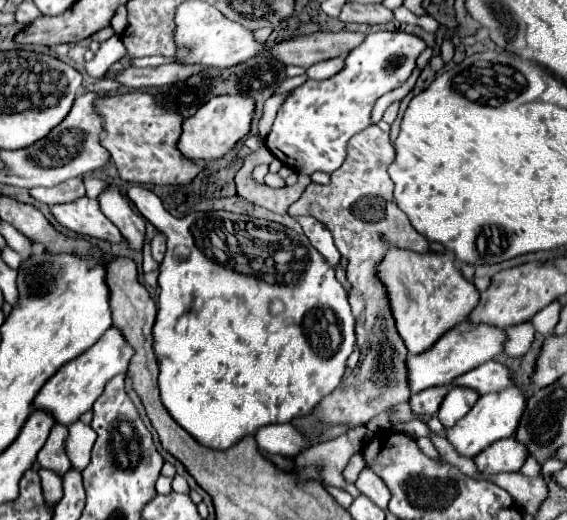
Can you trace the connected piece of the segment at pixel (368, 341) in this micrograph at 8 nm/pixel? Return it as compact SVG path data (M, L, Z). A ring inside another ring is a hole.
M370 126L348 142L348 158L344 166L332 174L330 184L308 184L302 196L288 208L292 218L312 216L326 224L336 248L344 258L348 258L348 280L352 284L350 302L356 316L356 346L362 354L358 366L352 370L352 376L340 382L312 410L314 420L324 426L348 424L350 428L358 428L368 424L368 420L382 410L400 402L408 402L410 398L404 370L404 358L408 350L396 334L394 318L388 312L384 286L380 286L380 282L374 278L374 266L384 256L384 236L396 246L416 252L428 252L428 238L416 232L408 216L396 206L392 196L392 180L388 176L388 166L392 160L394 146L390 144L388 132L382 132L378 126Z

